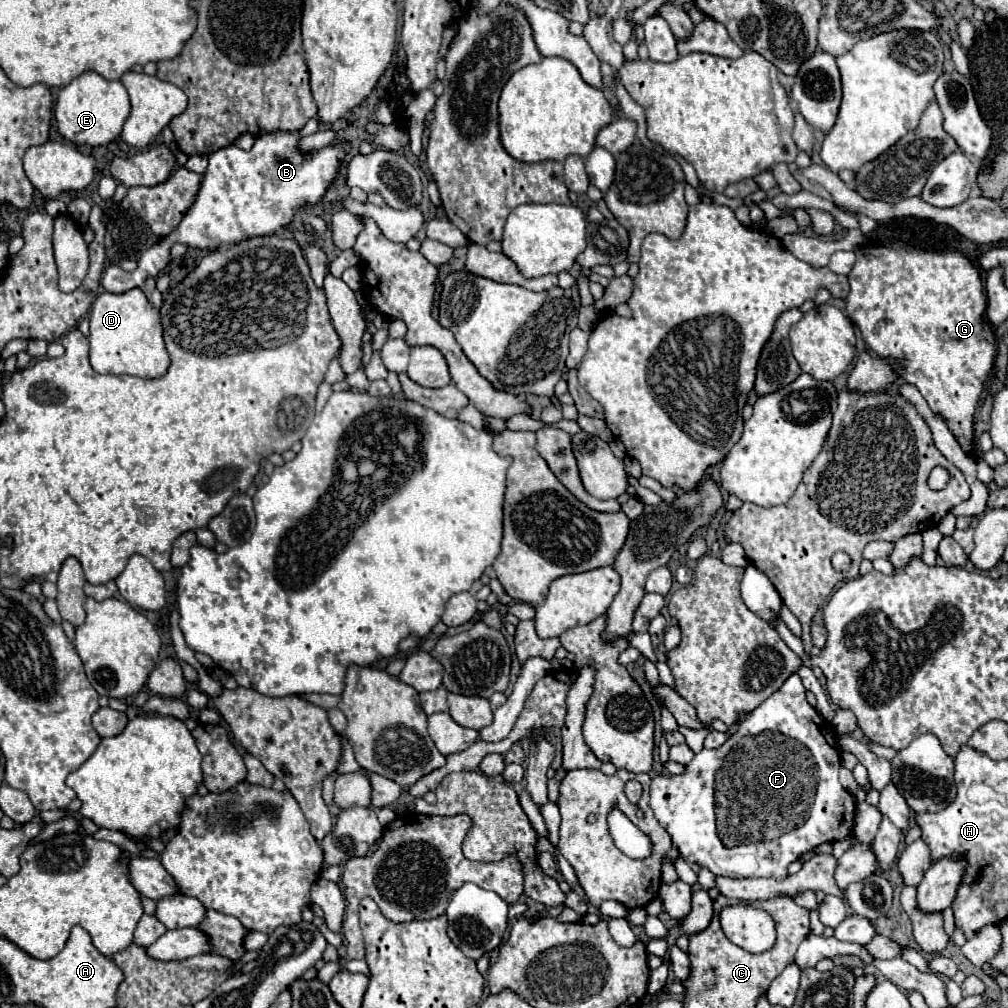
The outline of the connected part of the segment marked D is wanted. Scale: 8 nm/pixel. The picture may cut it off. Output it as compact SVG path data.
M131 289L127 293L101 293L89 315L91 335L89 335L89 359L97 373L109 375L133 375L141 379L163 377L171 365L169 353L163 343L163 329L159 319L159 309L155 309L141 289Z

